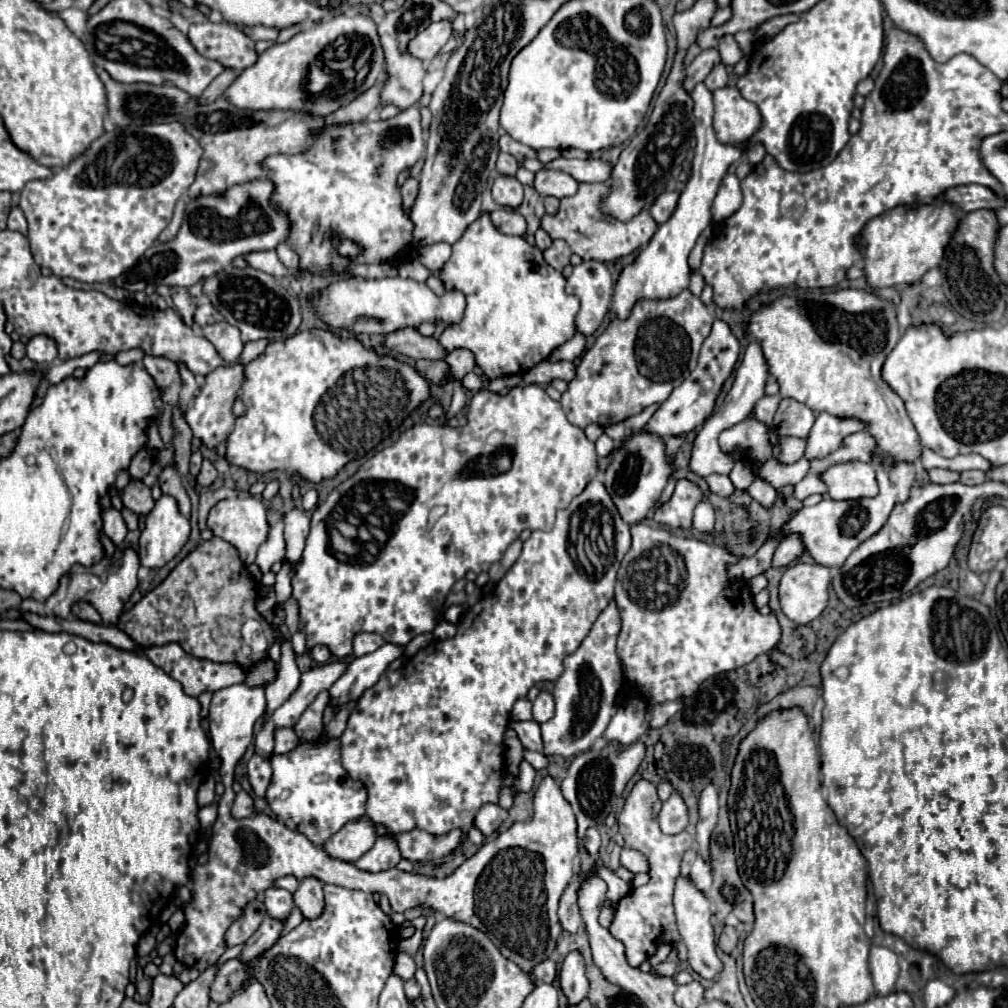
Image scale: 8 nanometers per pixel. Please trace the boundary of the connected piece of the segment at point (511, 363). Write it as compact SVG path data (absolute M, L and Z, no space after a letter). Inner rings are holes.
M489 213L467 227L463 237L453 245L453 255L441 271L441 281L447 289L459 289L467 297L467 309L459 323L447 325L439 341L447 351L465 347L475 353L477 365L487 379L525 373L527 369L545 361L553 349L563 345L575 335L575 315L579 311L579 299L565 293L565 277L553 269L537 247L531 247L523 237L511 237L499 233L489 219Z

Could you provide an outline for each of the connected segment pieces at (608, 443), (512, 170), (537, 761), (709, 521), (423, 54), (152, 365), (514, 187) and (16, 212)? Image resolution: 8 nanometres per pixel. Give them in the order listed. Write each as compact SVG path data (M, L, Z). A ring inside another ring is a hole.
M604 433L596 441L595 448L599 457L605 457L614 449L613 440L606 433Z
M499 153L499 159L497 159L497 173L499 175L515 175L517 169L519 169L519 163L513 155Z
M523 750L523 758L531 763L536 770L544 769L549 764L549 758L541 754L540 752Z
M699 503L693 517L693 529L699 533L713 533L715 531L715 511L709 503Z
M441 19L441 21L437 21L437 23L431 23L425 31L421 31L421 33L409 43L409 49L407 49L407 51L409 51L413 57L419 57L419 59L423 59L423 61L429 61L429 59L433 59L433 57L441 51L441 47L449 41L451 33L453 33L451 21Z
M145 355L143 357L143 365L149 371L149 375L155 379L155 383L159 387L167 387L173 381L179 381L179 371L177 365L171 359L165 357L153 357L153 355Z
M497 177L493 183L493 199L499 205L517 209L523 201L523 185L515 177Z
M13 205L13 207L11 207L11 211L9 211L7 229L11 229L11 231L19 231L19 233L27 235L27 221L25 221L23 211L21 211L17 205Z

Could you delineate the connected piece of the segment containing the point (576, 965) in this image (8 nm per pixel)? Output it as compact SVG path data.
M571 951L565 957L559 979L561 979L561 989L571 1005L575 1001L581 1001L583 997L587 997L589 981L585 977L585 961L579 951Z

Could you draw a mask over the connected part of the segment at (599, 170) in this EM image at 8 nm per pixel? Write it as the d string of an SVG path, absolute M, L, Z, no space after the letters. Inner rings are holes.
M559 157L555 161L545 163L545 169L559 169L575 177L579 183L605 183L607 177L611 177L611 165L601 159L565 159Z

